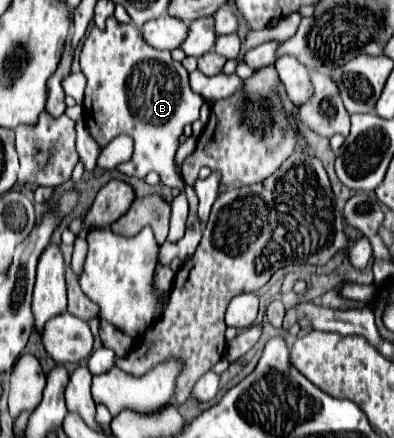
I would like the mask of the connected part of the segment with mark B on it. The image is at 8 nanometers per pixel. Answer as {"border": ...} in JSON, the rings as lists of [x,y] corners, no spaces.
{"border":[[[113,16],[107,18],[105,30],[93,26],[85,38],[81,72],[87,78],[85,118],[89,120],[89,128],[99,146],[107,146],[119,134],[127,134],[135,142],[131,160],[119,164],[117,170],[135,178],[145,178],[149,170],[155,170],[163,184],[181,188],[177,204],[171,206],[171,228],[167,238],[173,244],[179,242],[185,236],[189,204],[183,192],[183,180],[175,168],[175,152],[183,126],[193,124],[199,118],[199,108],[205,102],[189,88],[189,72],[181,62],[175,62],[169,52],[143,44],[139,28],[119,24]]]}

